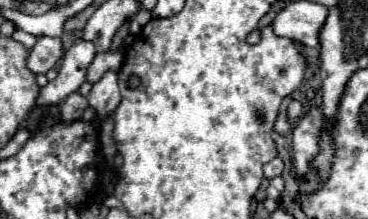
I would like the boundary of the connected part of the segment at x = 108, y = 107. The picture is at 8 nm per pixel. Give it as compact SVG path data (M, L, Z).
M116 71L104 73L104 77L92 85L92 91L88 95L88 103L90 103L90 107L96 109L100 121L104 121L106 115L118 107L120 99L122 99L122 95L120 95Z

